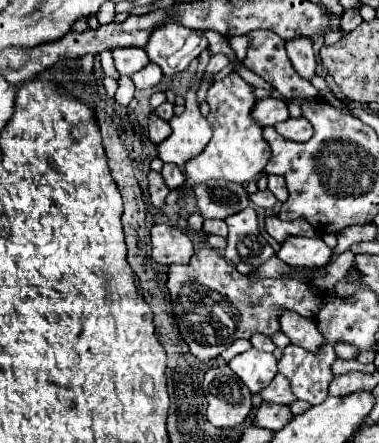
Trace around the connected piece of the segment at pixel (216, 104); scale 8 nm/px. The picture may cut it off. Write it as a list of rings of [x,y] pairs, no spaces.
[[[231,72],[227,78],[215,82],[207,92],[207,102],[211,108],[207,120],[213,128],[213,136],[201,154],[197,154],[195,158],[185,162],[185,166],[183,166],[185,184],[181,186],[181,190],[173,190],[167,196],[169,206],[177,204],[183,196],[187,196],[187,192],[193,190],[195,184],[201,184],[207,180],[225,178],[227,182],[243,182],[245,184],[265,170],[265,164],[271,156],[271,148],[261,136],[263,128],[257,126],[257,122],[253,122],[249,118],[249,112],[255,104],[253,86],[249,86],[237,72]]]

